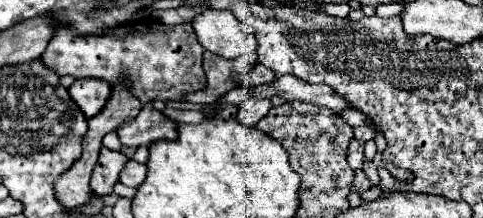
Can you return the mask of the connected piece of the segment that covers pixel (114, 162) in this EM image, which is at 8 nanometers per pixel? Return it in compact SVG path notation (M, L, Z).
M101 149L99 161L91 173L91 189L95 195L105 197L113 193L113 185L119 181L119 173L123 165L127 163L127 157L123 153L115 153L109 149Z

